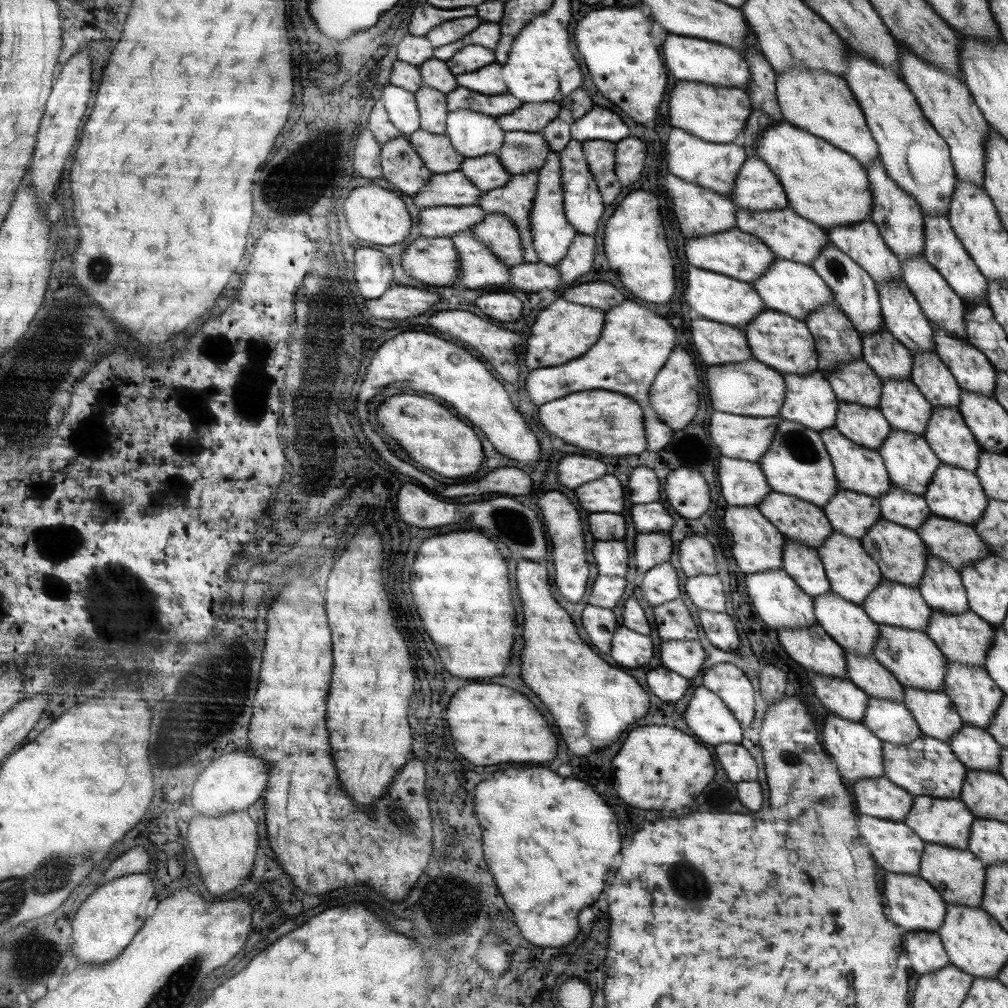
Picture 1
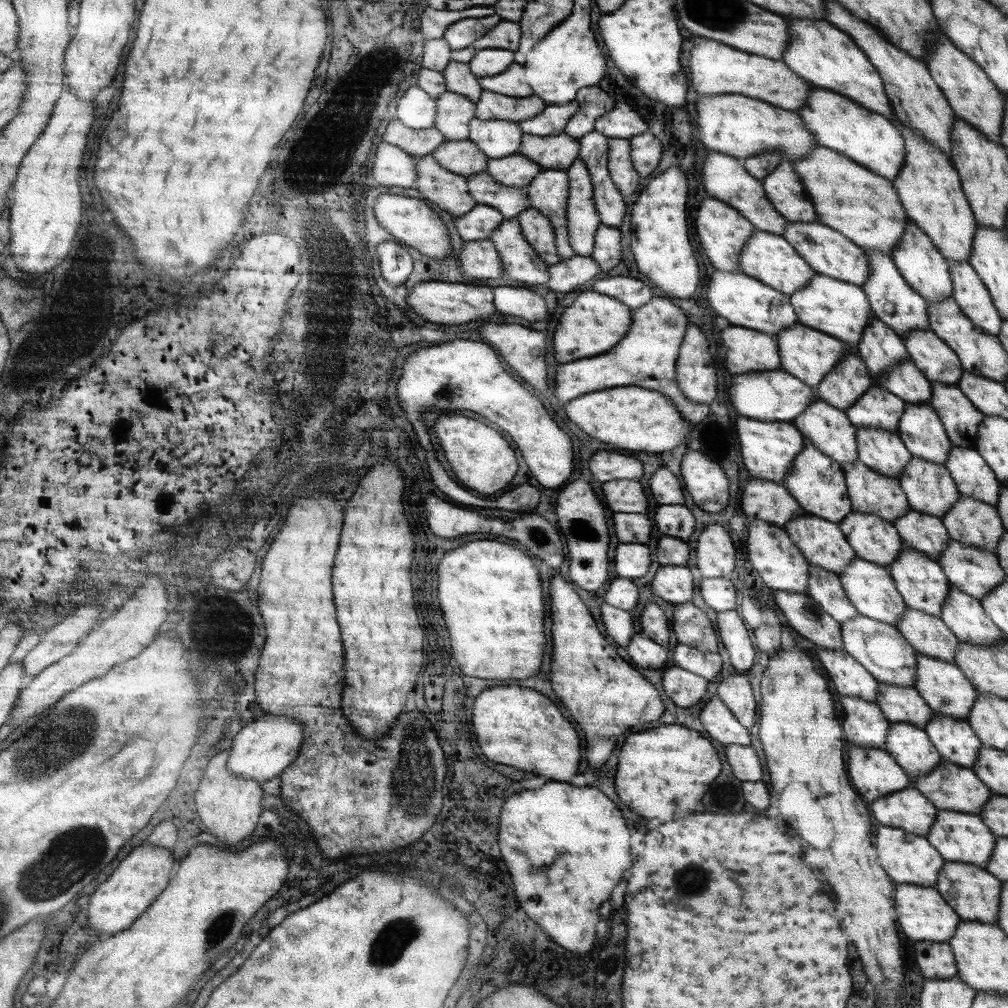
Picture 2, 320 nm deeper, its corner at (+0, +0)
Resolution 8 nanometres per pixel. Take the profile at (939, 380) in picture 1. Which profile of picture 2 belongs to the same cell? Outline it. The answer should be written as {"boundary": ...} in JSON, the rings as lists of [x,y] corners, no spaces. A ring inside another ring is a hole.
{"boundary":[[[931,382],[932,396],[929,406],[943,422],[944,432],[952,446],[975,448],[977,428],[984,420],[984,414],[960,392],[956,385]]]}

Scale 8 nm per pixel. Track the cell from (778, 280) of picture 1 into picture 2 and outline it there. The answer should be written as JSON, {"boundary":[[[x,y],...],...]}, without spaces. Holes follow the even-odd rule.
{"boundary":[[[814,273],[808,286],[794,292],[789,298],[799,324],[836,337],[848,346],[856,347],[860,343],[866,326],[874,316],[863,288],[821,274]]]}

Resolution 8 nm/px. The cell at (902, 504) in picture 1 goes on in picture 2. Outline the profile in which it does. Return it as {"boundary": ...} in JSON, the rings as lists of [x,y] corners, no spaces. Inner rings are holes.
{"boundary":[[[910,509],[908,514],[901,516],[894,524],[903,539],[903,547],[915,548],[931,560],[940,560],[949,540],[940,517]]]}

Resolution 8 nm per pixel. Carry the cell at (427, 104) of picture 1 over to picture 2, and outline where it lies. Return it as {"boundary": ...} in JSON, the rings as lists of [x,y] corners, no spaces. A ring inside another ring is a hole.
{"boundary":[[[443,92],[436,98],[436,128],[446,141],[467,140],[470,135],[470,121],[476,114],[476,103],[459,93]]]}

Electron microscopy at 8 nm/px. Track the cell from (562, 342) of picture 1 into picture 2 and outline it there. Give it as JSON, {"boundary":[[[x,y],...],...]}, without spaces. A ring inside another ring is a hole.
{"boundary":[[[593,290],[581,292],[559,319],[553,338],[555,360],[565,364],[577,358],[589,358],[609,352],[629,332],[629,326],[631,326],[631,310],[625,304]]]}

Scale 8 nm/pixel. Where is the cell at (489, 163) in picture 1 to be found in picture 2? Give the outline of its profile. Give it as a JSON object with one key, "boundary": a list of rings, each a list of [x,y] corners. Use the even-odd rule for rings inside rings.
{"boundary":[[[516,153],[503,158],[488,159],[485,172],[500,185],[524,188],[541,170],[533,160]]]}

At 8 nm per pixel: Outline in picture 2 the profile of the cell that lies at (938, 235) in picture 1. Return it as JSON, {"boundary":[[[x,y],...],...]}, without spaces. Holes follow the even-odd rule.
{"boundary":[[[949,261],[949,270],[954,284],[951,297],[961,312],[983,332],[997,336],[1003,320],[975,269],[968,262]]]}

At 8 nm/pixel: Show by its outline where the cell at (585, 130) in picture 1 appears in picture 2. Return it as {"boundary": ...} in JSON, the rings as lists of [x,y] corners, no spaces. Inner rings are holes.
{"boundary":[[[616,101],[614,107],[595,119],[593,131],[603,133],[609,139],[631,139],[643,134],[647,124],[627,104]]]}

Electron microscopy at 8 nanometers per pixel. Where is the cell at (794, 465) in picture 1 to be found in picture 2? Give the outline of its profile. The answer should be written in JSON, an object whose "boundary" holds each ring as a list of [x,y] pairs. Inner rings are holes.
{"boundary":[[[805,439],[804,450],[795,456],[795,461],[789,470],[783,485],[792,493],[794,499],[807,514],[822,517],[839,526],[840,522],[852,512],[843,469],[807,439]]]}

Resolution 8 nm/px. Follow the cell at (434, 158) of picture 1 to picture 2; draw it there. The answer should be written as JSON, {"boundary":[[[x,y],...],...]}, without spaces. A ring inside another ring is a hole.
{"boundary":[[[469,139],[442,142],[430,155],[437,164],[462,177],[485,171],[489,159]]]}

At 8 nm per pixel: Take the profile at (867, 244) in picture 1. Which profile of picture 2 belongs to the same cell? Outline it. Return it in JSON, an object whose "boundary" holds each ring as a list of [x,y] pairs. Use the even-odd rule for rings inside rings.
{"boundary":[[[868,249],[866,255],[870,258],[872,270],[861,288],[868,297],[868,303],[876,319],[887,324],[899,337],[912,330],[929,329],[928,302],[904,280],[899,269],[893,264],[892,257],[875,252],[874,249]]]}

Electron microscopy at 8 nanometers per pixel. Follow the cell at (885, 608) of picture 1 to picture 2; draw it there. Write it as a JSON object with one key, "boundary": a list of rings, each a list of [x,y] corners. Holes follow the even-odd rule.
{"boundary":[[[906,607],[895,628],[918,654],[956,664],[960,642],[940,617]]]}

